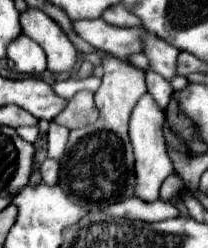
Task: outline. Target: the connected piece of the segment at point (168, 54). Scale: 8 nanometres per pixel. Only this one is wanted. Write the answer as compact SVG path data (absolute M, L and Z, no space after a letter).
M146 34L144 54L150 58L150 68L158 72L164 80L172 80L176 76L176 60L180 52L174 46L154 34Z

